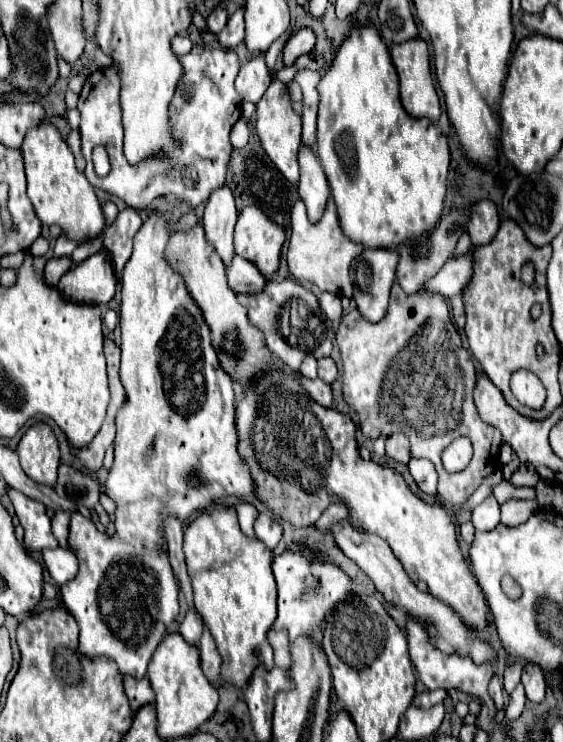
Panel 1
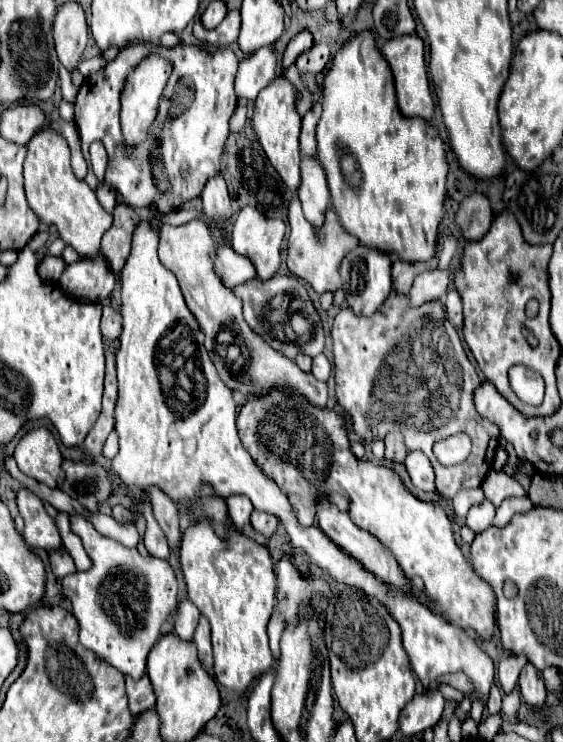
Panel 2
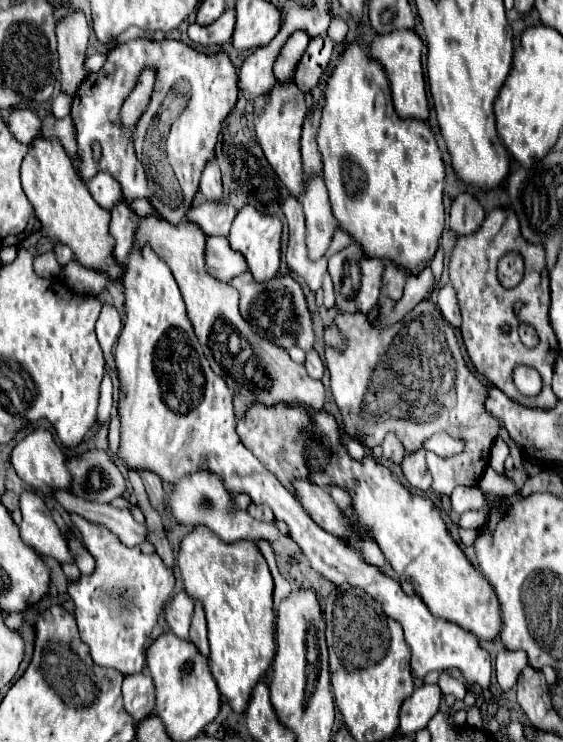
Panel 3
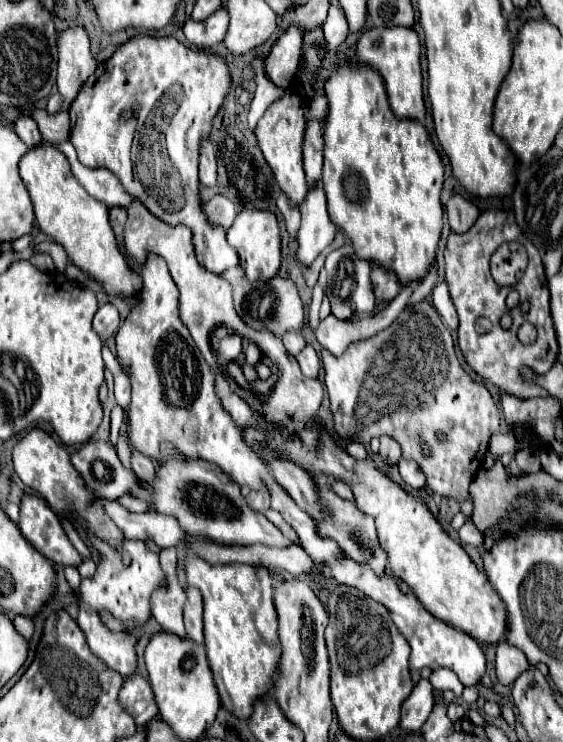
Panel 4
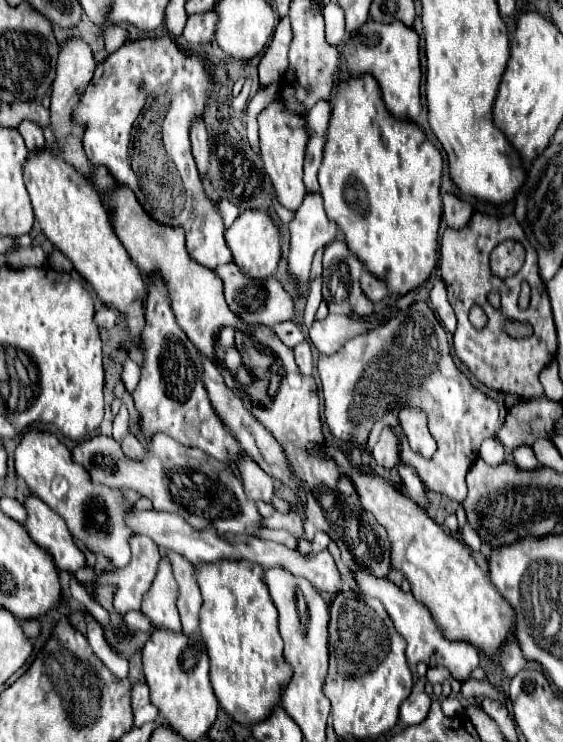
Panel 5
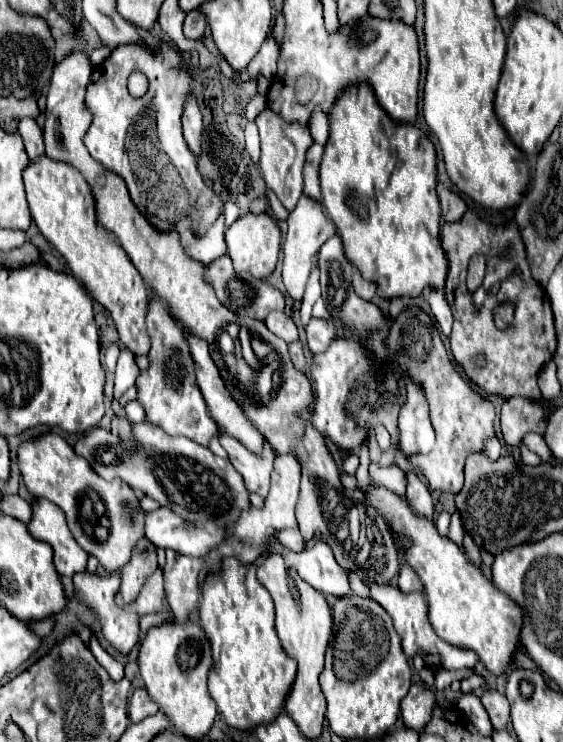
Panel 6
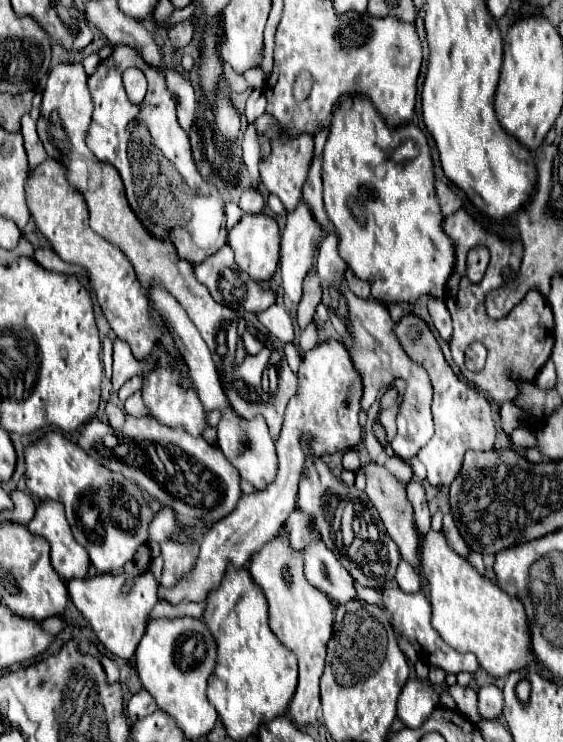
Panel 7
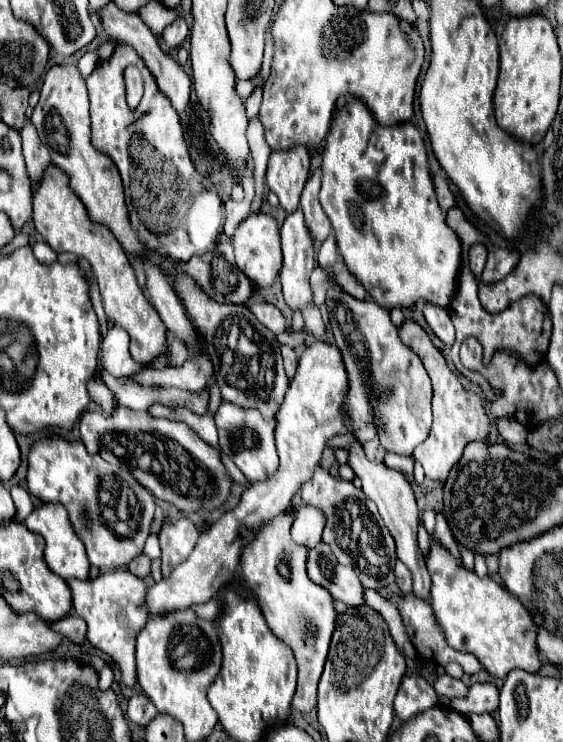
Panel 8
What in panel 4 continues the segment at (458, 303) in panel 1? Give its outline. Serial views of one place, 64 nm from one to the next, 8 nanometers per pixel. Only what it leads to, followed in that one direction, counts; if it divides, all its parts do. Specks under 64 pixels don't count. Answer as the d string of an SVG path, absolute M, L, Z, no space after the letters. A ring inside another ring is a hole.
M438 282L432 290L432 306L440 312L442 320L446 322L446 326L450 330L456 330L458 328L458 316L456 316L456 308L450 300L450 294L448 294L448 286L444 282Z

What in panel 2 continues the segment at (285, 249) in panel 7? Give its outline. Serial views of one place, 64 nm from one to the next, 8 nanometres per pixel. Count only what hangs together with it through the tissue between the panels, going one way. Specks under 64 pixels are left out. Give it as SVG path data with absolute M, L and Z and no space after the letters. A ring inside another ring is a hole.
M302 158L302 184L298 188L298 198L304 208L306 220L318 230L322 228L326 220L326 212L330 208L330 196L328 196L328 184L324 180L324 170L320 168L320 162Z

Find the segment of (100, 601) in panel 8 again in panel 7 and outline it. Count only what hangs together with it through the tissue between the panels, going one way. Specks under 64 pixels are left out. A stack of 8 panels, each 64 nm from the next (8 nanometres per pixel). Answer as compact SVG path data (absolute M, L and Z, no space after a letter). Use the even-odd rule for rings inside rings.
M124 572L118 574L98 574L94 578L84 580L68 580L68 592L74 602L74 606L82 612L82 616L88 620L90 628L94 630L98 642L104 644L106 650L110 650L114 656L124 658L132 662L136 644L140 642L140 634L144 634L144 628L150 620L150 610L158 602L156 588L158 582L152 574L142 574L136 578L128 592L122 588L126 586L128 578Z

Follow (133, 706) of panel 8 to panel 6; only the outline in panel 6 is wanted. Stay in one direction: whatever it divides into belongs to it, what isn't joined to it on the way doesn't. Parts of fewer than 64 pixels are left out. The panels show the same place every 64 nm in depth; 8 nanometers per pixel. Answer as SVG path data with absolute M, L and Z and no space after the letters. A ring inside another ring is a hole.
M136 688L128 702L128 716L132 722L140 722L158 712L158 704L148 696L144 688Z

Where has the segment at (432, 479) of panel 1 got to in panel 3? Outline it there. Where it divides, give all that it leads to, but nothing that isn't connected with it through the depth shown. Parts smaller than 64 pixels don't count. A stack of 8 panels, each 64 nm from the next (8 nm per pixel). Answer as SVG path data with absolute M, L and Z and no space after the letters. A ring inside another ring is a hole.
M424 452L406 454L400 466L402 466L402 472L404 472L404 476L406 476L406 480L412 488L418 488L418 490L428 490L430 488L432 476L430 476L430 472L424 464Z

